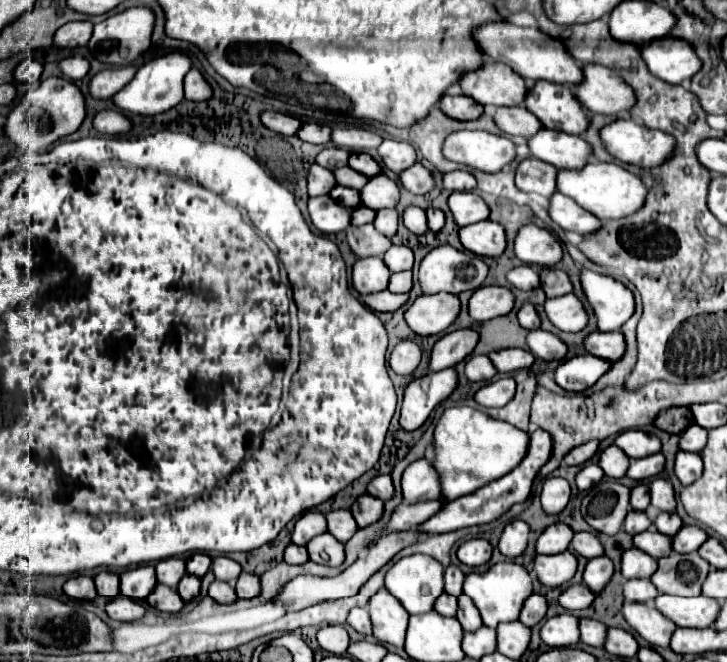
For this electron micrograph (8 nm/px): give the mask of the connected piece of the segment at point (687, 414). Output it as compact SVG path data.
M670 408L666 412L662 412L658 418L656 418L656 426L660 430L666 430L670 434L680 434L684 432L690 424L694 422L694 416L692 416L692 410L690 408Z

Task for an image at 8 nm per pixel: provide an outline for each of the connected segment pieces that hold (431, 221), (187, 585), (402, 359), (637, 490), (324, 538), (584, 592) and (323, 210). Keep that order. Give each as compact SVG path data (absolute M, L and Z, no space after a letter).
M428 208L426 214L428 214L428 226L430 226L432 232L438 232L438 230L444 228L446 216L444 216L442 210L438 210L438 208Z
M186 574L186 578L182 578L182 582L178 584L178 594L182 596L184 602L190 602L194 596L198 596L200 592L200 580L196 576Z
M402 340L390 354L390 368L400 376L410 376L422 360L422 350L410 340Z
M638 484L632 488L630 504L634 510L646 510L650 506L650 492L648 492L646 484Z
M320 534L318 538L312 538L308 544L308 554L310 560L314 560L316 564L326 564L326 566L340 566L346 558L344 554L344 544L340 544L332 534Z
M580 584L580 586L566 588L558 600L560 606L564 606L566 610L582 610L594 602L594 594L586 584Z
M318 196L308 200L310 220L322 234L338 234L350 226L350 210L338 206L330 196Z

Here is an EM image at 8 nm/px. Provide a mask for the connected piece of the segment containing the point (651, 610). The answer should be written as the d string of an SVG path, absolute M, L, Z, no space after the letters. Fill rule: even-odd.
M624 602L624 618L626 622L652 646L668 646L670 638L676 630L676 624L668 620L664 614L658 614L654 606Z

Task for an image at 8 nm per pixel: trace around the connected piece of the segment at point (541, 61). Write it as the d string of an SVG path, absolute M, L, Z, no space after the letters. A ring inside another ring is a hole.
M490 22L476 28L474 38L478 40L486 58L512 66L512 70L528 82L548 80L554 84L578 86L584 78L582 66L572 58L572 54L568 54L566 46L562 46L558 38L552 38L536 28L522 28L512 22Z

